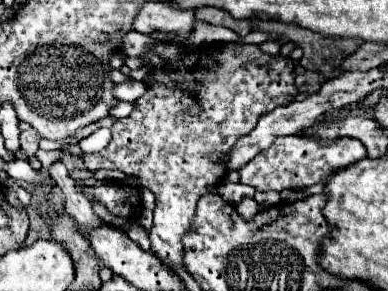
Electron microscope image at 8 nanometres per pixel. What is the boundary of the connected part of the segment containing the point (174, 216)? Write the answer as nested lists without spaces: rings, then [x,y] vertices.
[[[154,41],[148,47],[160,59],[166,61],[164,73],[176,83],[176,89],[168,89],[164,83],[152,81],[148,91],[134,101],[134,109],[128,117],[114,121],[112,125],[112,141],[108,149],[104,147],[100,153],[86,153],[84,163],[90,171],[94,169],[118,169],[126,175],[134,175],[140,179],[140,185],[150,189],[156,195],[154,209],[154,227],[148,233],[152,241],[152,251],[160,257],[164,265],[182,265],[182,235],[190,229],[198,199],[212,189],[222,175],[226,173],[224,159],[234,143],[250,133],[256,127],[260,115],[292,103],[298,95],[296,87],[296,71],[290,57],[268,55],[258,45],[246,43],[214,43],[204,47],[188,47],[186,41]]]

